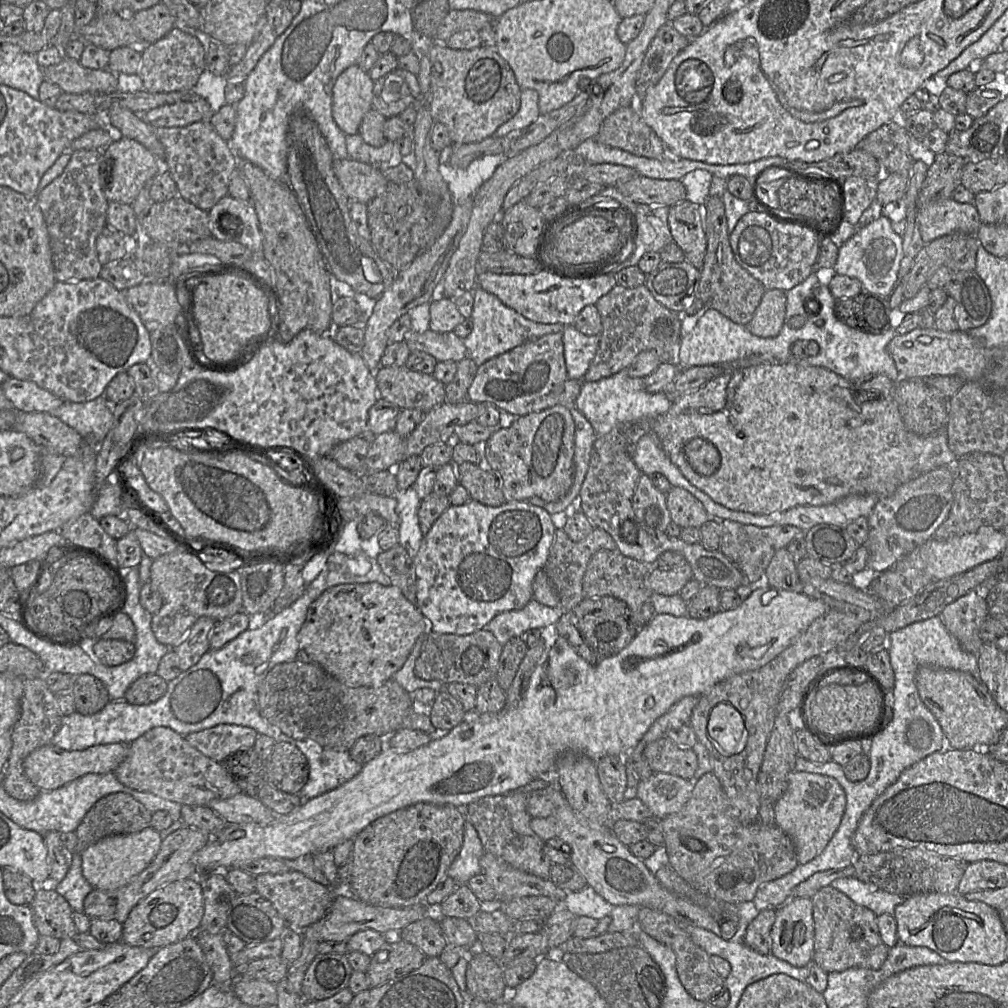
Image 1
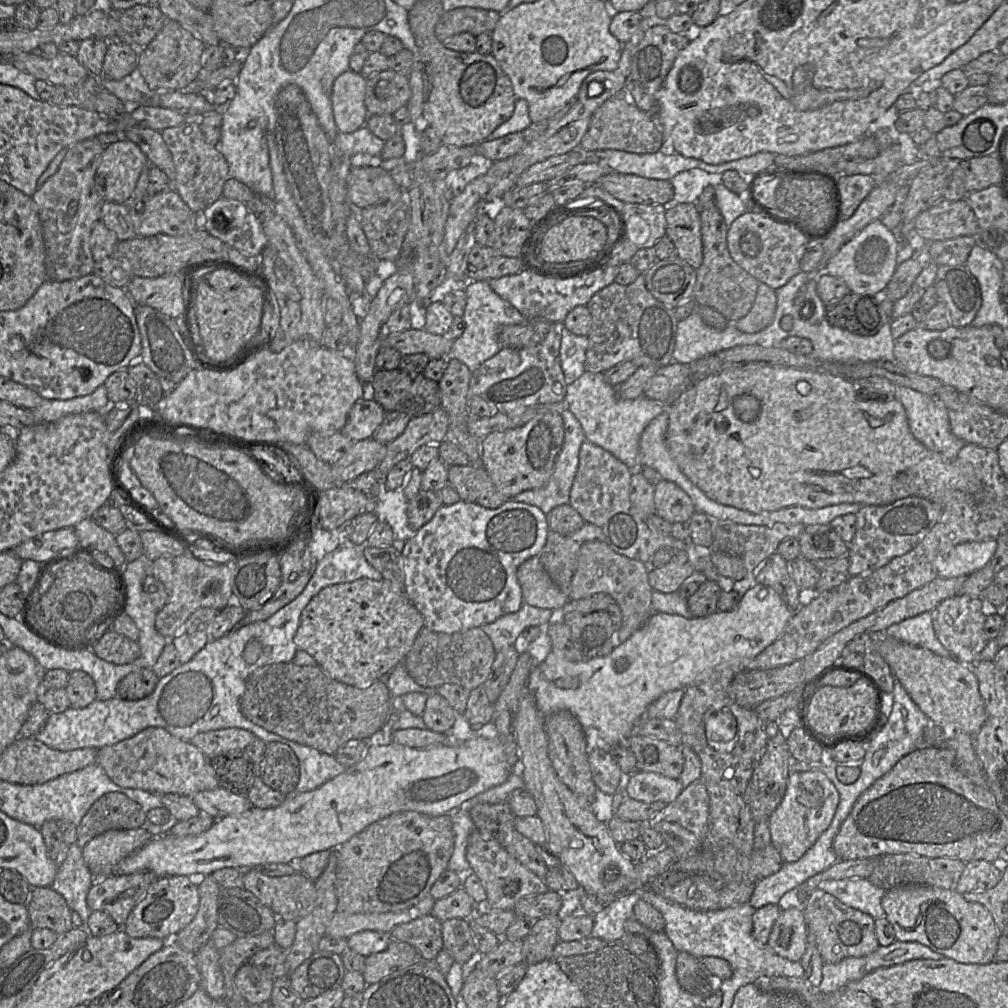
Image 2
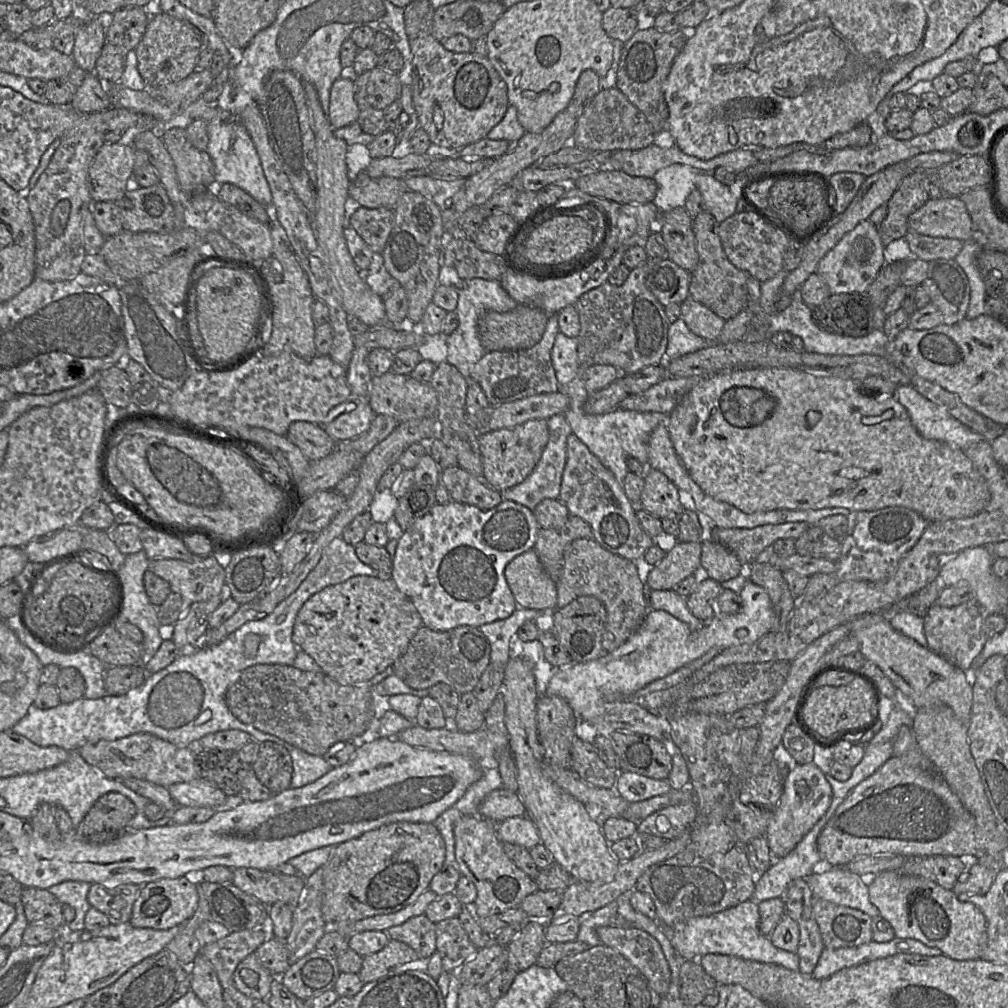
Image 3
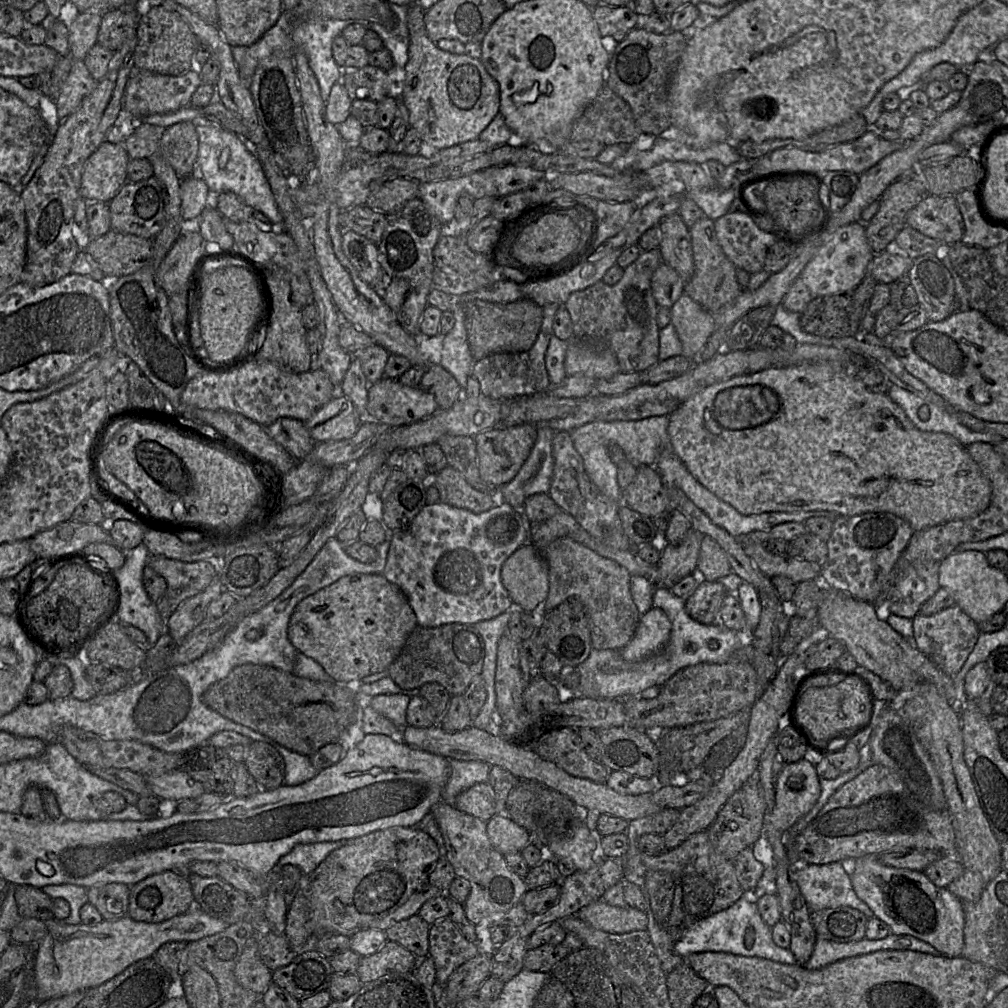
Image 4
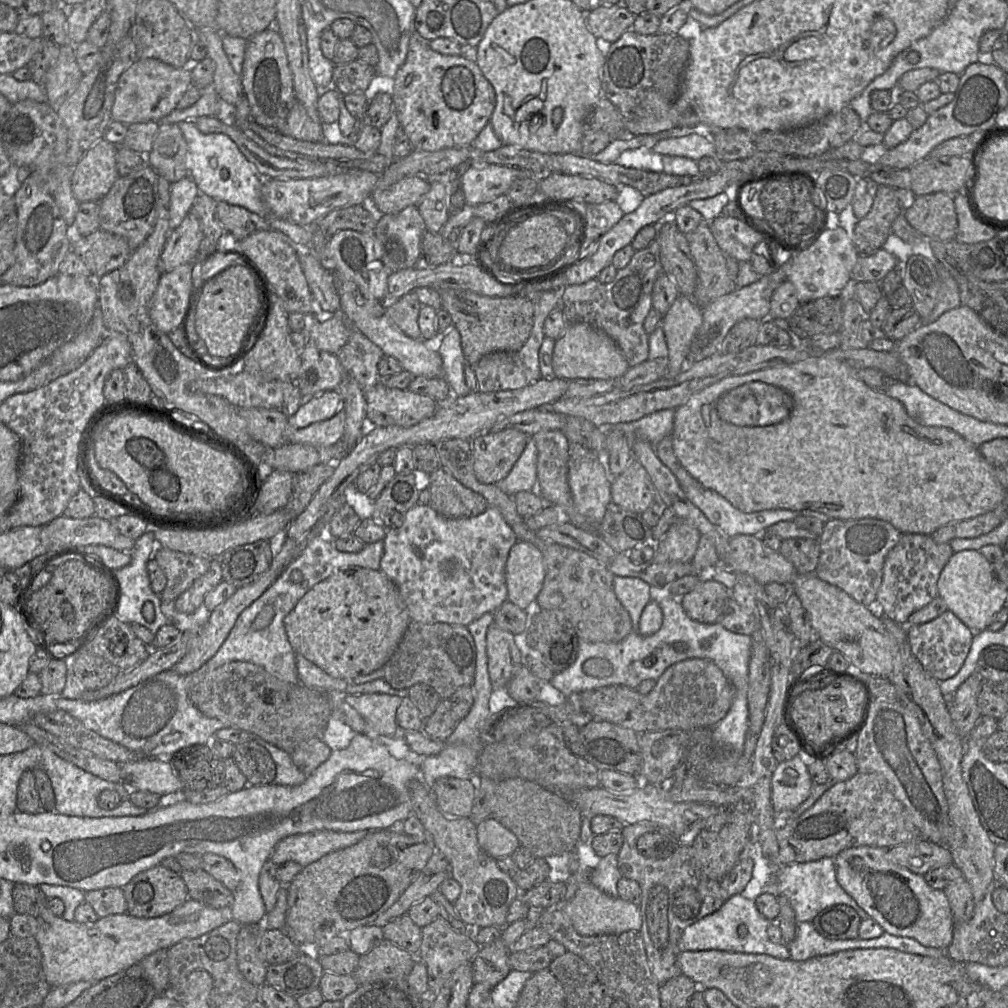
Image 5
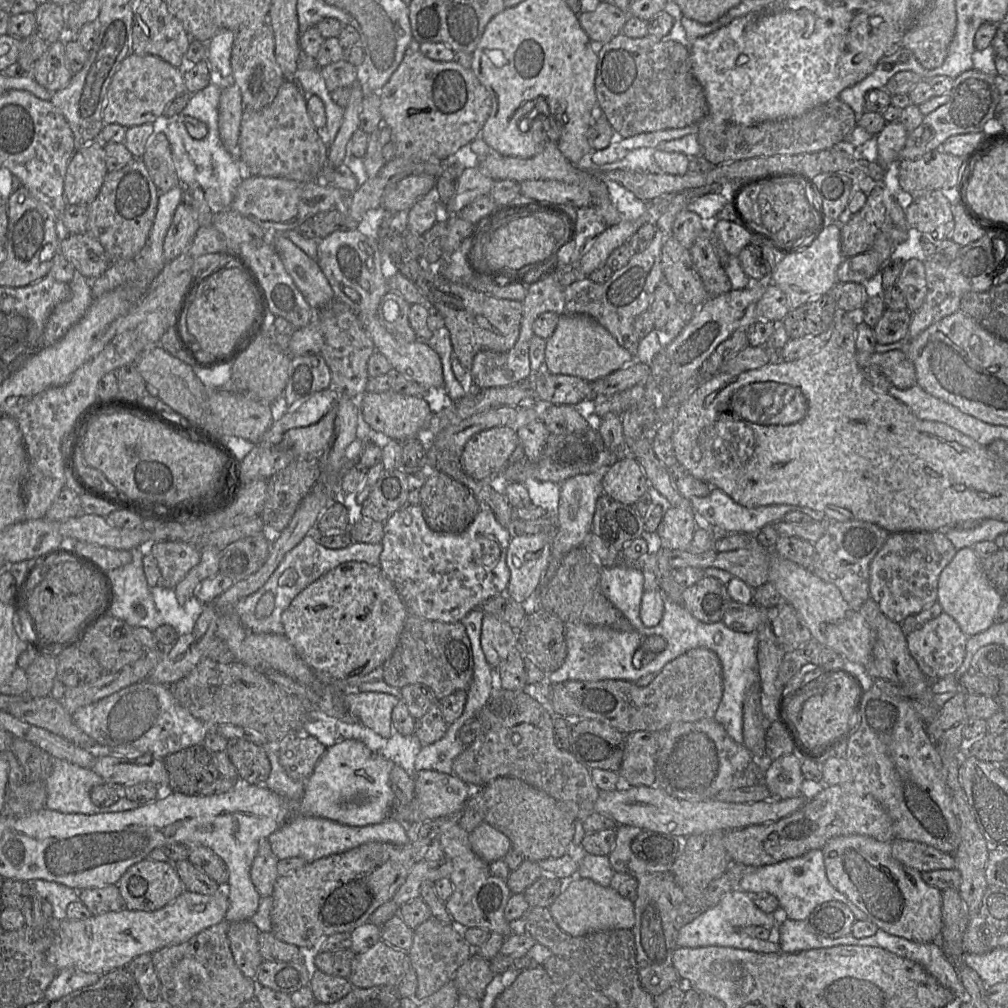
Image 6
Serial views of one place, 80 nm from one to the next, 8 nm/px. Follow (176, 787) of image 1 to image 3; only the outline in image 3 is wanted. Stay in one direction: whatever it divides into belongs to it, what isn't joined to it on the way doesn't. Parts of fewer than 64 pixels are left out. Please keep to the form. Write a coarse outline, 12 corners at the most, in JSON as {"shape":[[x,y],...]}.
{"shape":[[149,733],[77,749],[113,780],[199,779],[195,747]]}

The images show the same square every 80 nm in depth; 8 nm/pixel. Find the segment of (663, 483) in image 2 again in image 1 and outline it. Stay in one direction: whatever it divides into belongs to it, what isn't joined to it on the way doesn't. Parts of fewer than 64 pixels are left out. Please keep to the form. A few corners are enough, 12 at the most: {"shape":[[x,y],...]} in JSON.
{"shape":[[683,488],[666,493],[671,521],[699,528],[711,518],[702,503]]}

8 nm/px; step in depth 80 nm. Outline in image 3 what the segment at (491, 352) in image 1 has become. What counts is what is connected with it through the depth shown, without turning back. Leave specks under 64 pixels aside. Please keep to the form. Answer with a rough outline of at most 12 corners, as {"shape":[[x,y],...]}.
{"shape":[[474,278],[458,289],[458,327],[446,336],[446,362],[471,381],[487,353],[478,319],[518,303],[499,280]]}

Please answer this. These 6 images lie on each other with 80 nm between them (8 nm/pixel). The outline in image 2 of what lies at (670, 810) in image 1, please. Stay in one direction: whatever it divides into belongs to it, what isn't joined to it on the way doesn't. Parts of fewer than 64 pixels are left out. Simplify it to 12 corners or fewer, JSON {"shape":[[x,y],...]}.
{"shape":[[642,771],[626,787],[630,799],[673,802],[678,779]]}

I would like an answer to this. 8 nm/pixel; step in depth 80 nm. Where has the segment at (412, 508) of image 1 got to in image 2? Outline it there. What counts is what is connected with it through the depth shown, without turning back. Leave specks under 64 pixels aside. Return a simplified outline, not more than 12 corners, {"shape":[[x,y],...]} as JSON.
{"shape":[[403,489],[375,493],[374,514],[392,528],[394,541],[415,535]]}

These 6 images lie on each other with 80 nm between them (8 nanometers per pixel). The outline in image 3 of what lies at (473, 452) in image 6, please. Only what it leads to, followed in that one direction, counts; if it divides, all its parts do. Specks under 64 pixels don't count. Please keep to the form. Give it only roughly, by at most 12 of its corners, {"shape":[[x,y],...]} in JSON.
{"shape":[[545,419],[479,433],[482,478],[520,484],[546,447]]}

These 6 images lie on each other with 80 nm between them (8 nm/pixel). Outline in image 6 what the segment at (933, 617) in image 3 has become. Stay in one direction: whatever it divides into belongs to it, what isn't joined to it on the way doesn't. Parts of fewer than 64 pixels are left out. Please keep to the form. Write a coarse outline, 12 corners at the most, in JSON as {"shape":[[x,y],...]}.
{"shape":[[947,613],[906,634],[930,680],[954,673],[970,636]]}

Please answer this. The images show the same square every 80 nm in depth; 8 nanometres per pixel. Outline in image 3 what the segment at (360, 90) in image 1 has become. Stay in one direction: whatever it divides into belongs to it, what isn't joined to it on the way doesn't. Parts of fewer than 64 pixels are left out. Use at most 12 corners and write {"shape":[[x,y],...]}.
{"shape":[[353,77],[331,87],[328,119],[334,129],[357,122]]}

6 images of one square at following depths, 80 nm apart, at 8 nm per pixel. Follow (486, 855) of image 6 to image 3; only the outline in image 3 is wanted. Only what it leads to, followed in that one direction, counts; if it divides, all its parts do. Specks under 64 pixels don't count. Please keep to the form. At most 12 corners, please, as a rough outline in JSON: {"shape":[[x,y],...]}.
{"shape":[[525,816],[496,825],[502,842],[530,849],[541,842]]}

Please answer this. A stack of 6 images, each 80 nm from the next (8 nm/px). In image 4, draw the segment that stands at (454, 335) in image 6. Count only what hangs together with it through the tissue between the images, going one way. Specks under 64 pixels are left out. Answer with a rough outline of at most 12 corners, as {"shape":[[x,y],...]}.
{"shape":[[526,298],[464,303],[475,361],[529,350],[543,308]]}

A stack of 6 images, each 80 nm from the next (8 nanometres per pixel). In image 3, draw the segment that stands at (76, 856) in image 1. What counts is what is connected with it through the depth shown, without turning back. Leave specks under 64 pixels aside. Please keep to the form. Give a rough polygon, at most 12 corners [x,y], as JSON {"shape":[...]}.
{"shape":[[63,881],[48,888],[75,909],[71,930],[85,929],[91,884]]}

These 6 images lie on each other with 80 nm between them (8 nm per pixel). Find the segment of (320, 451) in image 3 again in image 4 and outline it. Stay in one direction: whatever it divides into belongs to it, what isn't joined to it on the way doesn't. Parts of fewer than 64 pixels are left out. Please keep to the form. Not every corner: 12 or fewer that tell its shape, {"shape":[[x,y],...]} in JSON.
{"shape":[[282,417],[264,428],[296,460],[316,444],[301,420]]}

